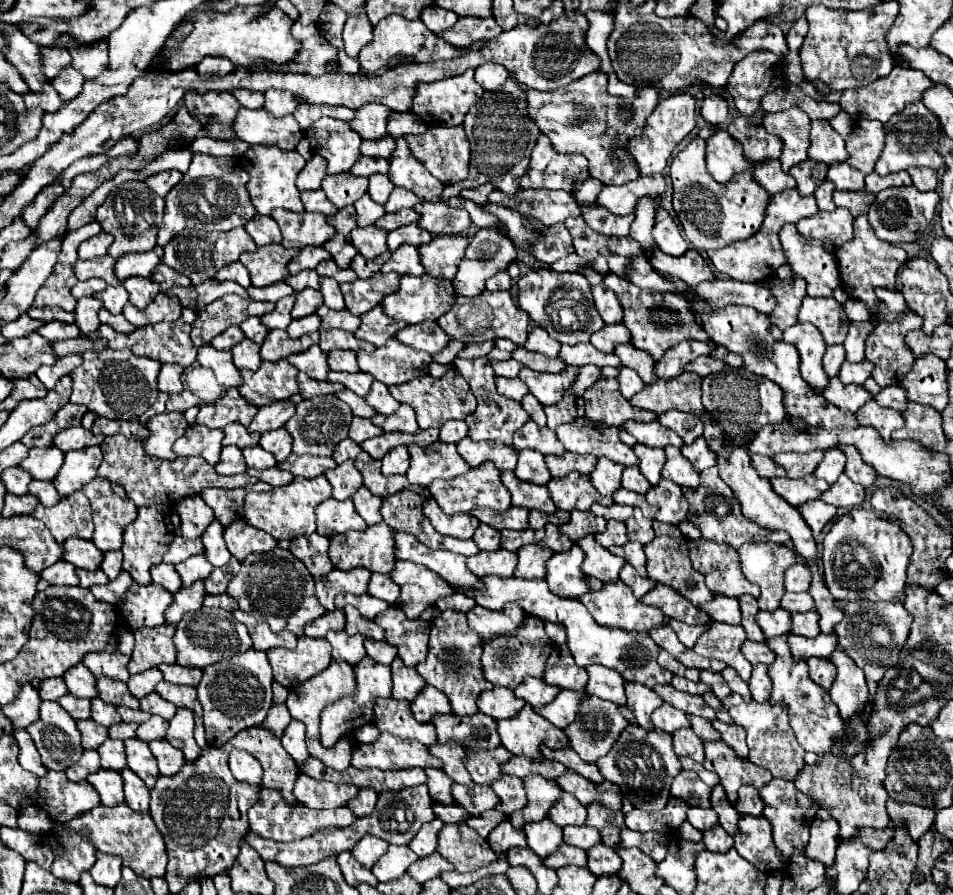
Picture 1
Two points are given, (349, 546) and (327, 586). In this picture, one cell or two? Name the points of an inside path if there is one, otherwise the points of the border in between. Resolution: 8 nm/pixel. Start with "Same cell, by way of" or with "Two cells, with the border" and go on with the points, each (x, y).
Two cells, with the border (334, 568), (343, 571), (350, 571), (351, 569), (355, 569), (355, 567), (361, 566), (365, 569), (369, 569), (369, 571), (372, 572)

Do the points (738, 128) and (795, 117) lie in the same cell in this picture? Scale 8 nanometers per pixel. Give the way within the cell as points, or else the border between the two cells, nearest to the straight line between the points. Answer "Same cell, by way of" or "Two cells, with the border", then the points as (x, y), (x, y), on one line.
Two cells, with the border (762, 124), (767, 133), (772, 133), (783, 141), (783, 148), (779, 158)

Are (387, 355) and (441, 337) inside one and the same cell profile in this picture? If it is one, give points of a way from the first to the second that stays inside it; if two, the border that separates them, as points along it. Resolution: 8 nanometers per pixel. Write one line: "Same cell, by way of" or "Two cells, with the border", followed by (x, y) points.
Two cells, with the border (396, 336), (405, 345), (427, 352), (432, 356)

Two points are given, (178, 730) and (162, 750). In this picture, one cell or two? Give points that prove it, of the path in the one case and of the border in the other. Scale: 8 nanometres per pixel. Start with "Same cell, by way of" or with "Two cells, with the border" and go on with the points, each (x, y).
Two cells, with the border (165, 739), (169, 741), (169, 743), (171, 743), (173, 747), (176, 747), (177, 749), (180, 749), (180, 752), (183, 752), (183, 757), (186, 763)

